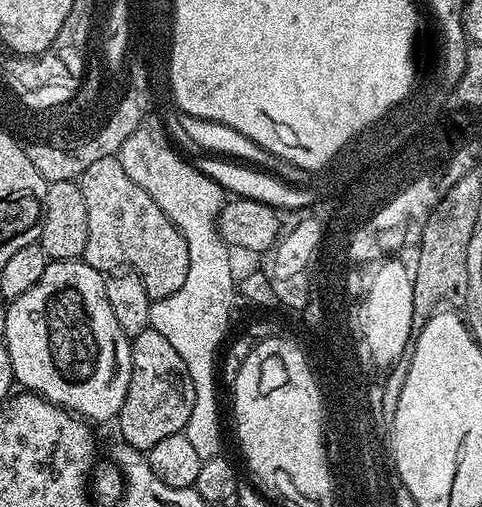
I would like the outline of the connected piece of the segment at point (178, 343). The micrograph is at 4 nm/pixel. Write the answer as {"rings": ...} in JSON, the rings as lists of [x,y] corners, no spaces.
{"rings":[[[140,128],[130,139],[126,139],[119,158],[126,175],[130,175],[130,179],[134,179],[134,183],[138,183],[138,187],[142,187],[142,191],[146,191],[146,195],[150,195],[150,199],[154,199],[154,203],[166,211],[168,218],[186,239],[190,251],[186,283],[182,283],[174,295],[152,302],[148,323],[150,328],[158,331],[158,335],[164,336],[166,343],[170,343],[178,355],[182,355],[182,363],[186,363],[186,371],[190,371],[196,398],[183,434],[190,439],[194,451],[198,451],[201,462],[205,462],[222,453],[220,413],[216,410],[218,361],[212,357],[212,353],[224,329],[229,284],[234,280],[233,254],[229,245],[220,238],[220,231],[216,227],[226,193],[218,183],[200,173],[191,160],[183,161],[166,142],[159,141],[147,131],[147,128]]]}

